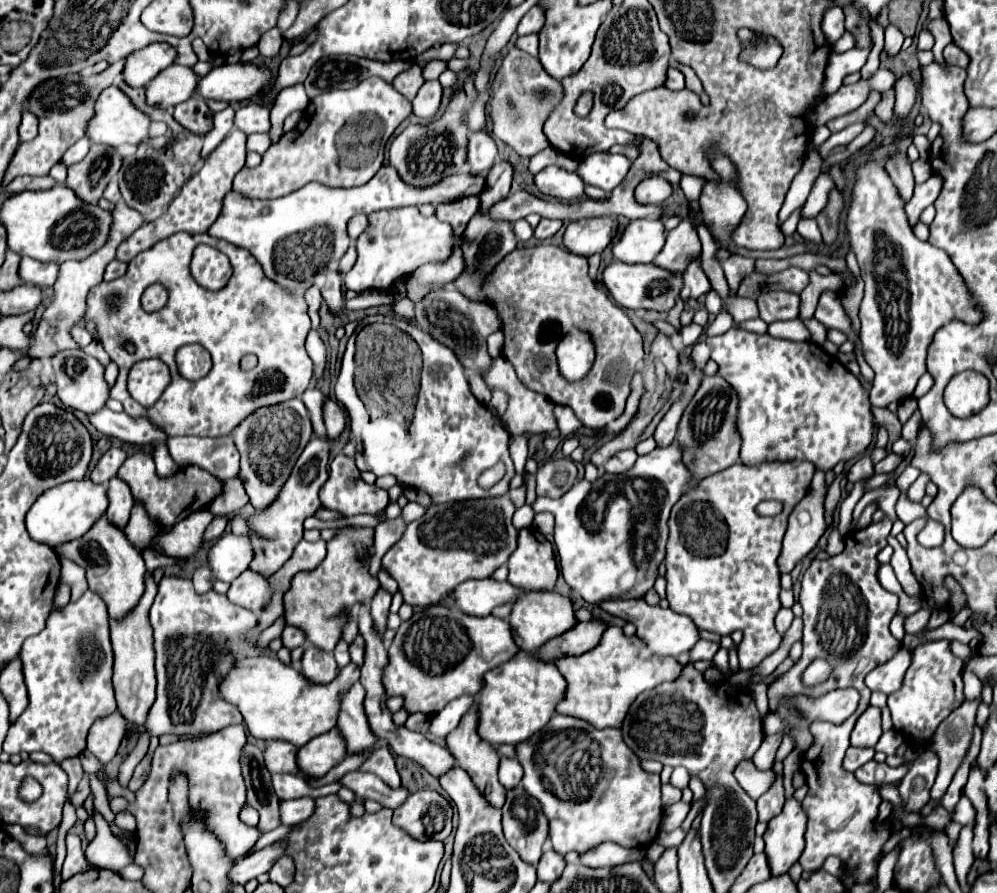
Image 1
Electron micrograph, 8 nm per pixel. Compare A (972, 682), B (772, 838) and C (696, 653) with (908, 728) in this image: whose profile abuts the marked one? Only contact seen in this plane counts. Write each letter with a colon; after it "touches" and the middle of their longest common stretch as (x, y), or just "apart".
A: touches (962, 684)
B: apart
C: apart

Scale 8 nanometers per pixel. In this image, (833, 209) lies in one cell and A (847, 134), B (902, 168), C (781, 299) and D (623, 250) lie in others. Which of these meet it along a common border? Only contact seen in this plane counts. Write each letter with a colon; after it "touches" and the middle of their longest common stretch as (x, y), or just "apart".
A: apart
B: apart
C: apart
D: apart

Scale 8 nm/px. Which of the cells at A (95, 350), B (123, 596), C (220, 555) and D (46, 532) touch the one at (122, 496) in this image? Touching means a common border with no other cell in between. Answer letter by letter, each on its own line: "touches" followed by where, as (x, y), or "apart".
A: apart
B: touches (111, 524)
C: apart
D: touches (107, 499)

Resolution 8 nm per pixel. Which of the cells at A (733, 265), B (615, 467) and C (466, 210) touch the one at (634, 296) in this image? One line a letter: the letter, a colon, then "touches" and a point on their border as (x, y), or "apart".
A: apart
B: apart
C: apart

